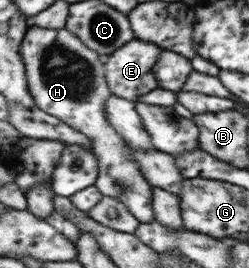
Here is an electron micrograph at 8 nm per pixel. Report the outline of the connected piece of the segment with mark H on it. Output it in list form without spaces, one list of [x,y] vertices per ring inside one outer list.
[[[30,27],[26,31],[20,45],[20,57],[27,75],[29,94],[32,94],[35,104],[93,142],[92,152],[99,165],[95,186],[100,193],[119,199],[140,223],[154,218],[151,185],[131,157],[130,146],[106,120],[105,101],[112,93],[105,80],[104,59],[66,29],[54,31],[40,27]]]

